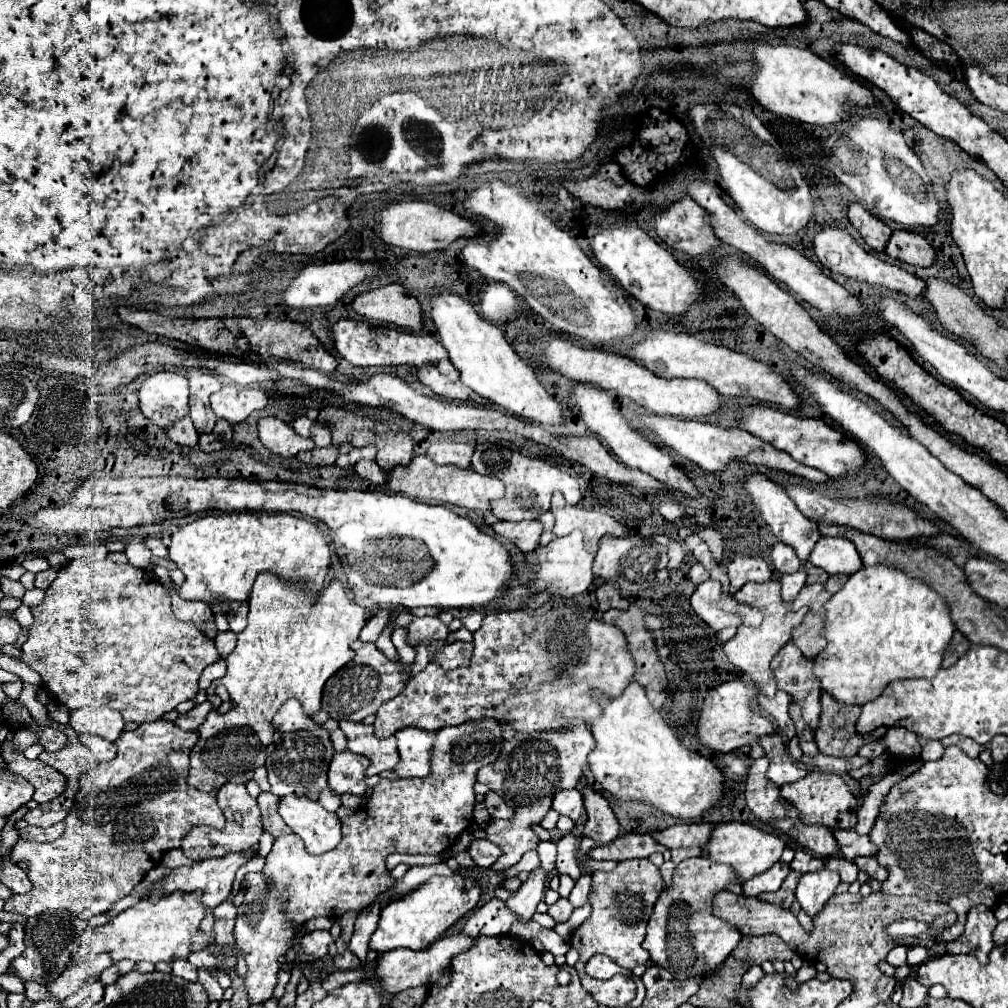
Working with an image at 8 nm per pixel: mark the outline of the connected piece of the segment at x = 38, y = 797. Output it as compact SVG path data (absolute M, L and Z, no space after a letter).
M7 742L3 746L3 760L7 762L7 768L13 774L25 778L27 782L31 782L35 786L33 800L39 804L45 804L49 800L57 798L65 788L65 776L61 772L53 770L47 764L41 764L41 760L27 760L23 754L9 752Z

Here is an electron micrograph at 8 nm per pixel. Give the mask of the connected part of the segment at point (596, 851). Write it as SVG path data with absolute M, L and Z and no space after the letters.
M623 834L605 846L597 846L589 852L593 860L613 860L623 862L629 858L649 858L653 852L663 852L649 834Z

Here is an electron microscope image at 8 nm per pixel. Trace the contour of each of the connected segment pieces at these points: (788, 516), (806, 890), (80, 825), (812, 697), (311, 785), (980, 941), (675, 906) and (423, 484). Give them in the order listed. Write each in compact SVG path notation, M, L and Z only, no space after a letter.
M747 474L745 490L751 494L755 506L761 508L761 516L763 516L763 520L771 526L775 538L777 538L779 542L791 546L791 548L797 552L797 556L799 556L801 562L809 560L811 550L815 548L815 544L817 544L819 538L821 538L821 532L819 532L817 524L813 524L809 518L805 518L805 516L797 510L797 506L793 504L793 500L785 494L785 490L783 490L781 486L777 486L775 482L771 482L769 478L765 478L763 474Z
M827 868L803 874L797 886L797 902L801 904L801 910L807 912L811 918L815 918L825 902L835 894L835 888L839 884L837 872L831 872Z
M165 720L141 724L133 732L123 732L115 740L117 756L111 762L103 762L95 770L89 770L81 776L81 788L75 796L75 806L63 820L65 832L61 838L47 844L17 840L15 848L10 850L9 857L13 863L29 862L27 874L33 888L27 894L15 894L5 900L5 910L25 914L27 918L45 910L69 910L79 914L91 908L95 914L103 914L111 904L127 896L151 868L157 868L165 852L181 846L181 840L195 826L207 824L215 830L223 830L225 818L217 804L216 791L205 794L187 784L189 750L197 740L197 733L181 730L173 722Z
M789 642L773 658L771 668L777 680L777 690L787 692L791 696L789 700L801 706L803 720L809 728L815 730L821 716L821 686L817 684L817 680L813 680L813 662L803 658L799 648Z
M289 700L277 712L277 732L273 736L273 744L267 748L267 776L271 784L271 792L275 796L317 796L327 788L327 770L329 762L335 754L333 744L329 740L329 732L315 724L305 716L301 704L297 700Z
M979 904L969 910L965 932L945 944L947 954L973 954L981 964L985 964L989 952L993 950L993 930L997 926L997 918L991 908Z
M701 856L683 860L675 868L671 888L661 892L647 924L643 948L651 954L651 962L667 968L675 976L675 980L683 982L715 970L739 944L741 932L737 932L737 928L731 928L729 924L723 924L723 920L717 920L711 914L713 896L725 890L729 882L739 882L737 874L733 874L729 866Z
M415 456L409 466L395 466L393 470L381 470L377 466L375 460L361 460L355 464L355 472L381 486L389 492L395 494L403 494L415 502L427 502L427 500L441 500L453 506L463 506L467 510L475 510L475 512L485 512L489 510L489 502L495 498L501 498L505 494L505 486L501 480L491 478L491 476L481 476L477 474L473 468L457 468L457 466L437 466L433 460L429 460L427 456Z

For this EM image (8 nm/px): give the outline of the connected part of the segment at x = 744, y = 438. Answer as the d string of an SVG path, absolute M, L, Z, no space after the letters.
M649 416L647 420L649 430L661 438L661 444L667 448L673 448L679 456L695 462L697 466L701 466L707 472L721 472L727 468L729 462L743 462L743 464L753 464L753 466L765 466L769 470L779 470L779 472L789 472L793 476L801 476L807 478L815 484L825 484L829 482L829 476L817 468L799 464L797 460L793 460L787 452L773 448L771 444L759 440L757 436L733 428L733 430L723 430L711 424L703 424L703 422L695 422L695 420L679 420L679 418L659 418L659 416Z

